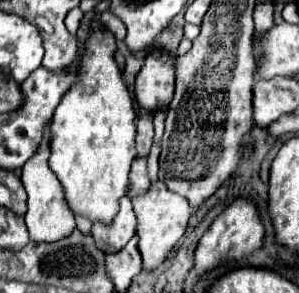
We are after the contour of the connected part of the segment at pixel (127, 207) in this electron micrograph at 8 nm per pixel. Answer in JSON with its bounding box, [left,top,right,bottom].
[91,196,138,253]

